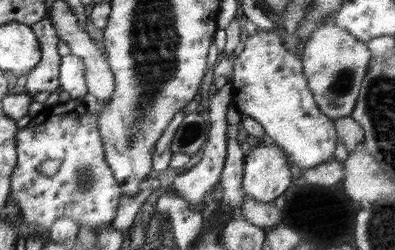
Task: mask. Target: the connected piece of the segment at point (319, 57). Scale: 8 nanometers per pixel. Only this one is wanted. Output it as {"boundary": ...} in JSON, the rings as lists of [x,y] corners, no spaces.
{"boundary":[[[330,17],[321,24],[319,30],[313,30],[309,42],[305,46],[302,58],[302,71],[307,77],[308,87],[314,93],[317,107],[321,114],[337,120],[349,117],[356,109],[357,98],[361,88],[361,80],[366,75],[369,62],[369,48],[365,42],[359,42],[345,28],[339,28]]]}

